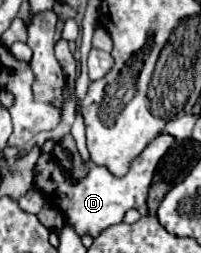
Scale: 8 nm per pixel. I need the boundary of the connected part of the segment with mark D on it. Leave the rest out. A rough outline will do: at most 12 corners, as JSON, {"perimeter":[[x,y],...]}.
{"perimeter":[[159,135],[115,177],[93,165],[79,181],[51,153],[35,187],[79,237],[97,237],[147,201],[173,137]]}

